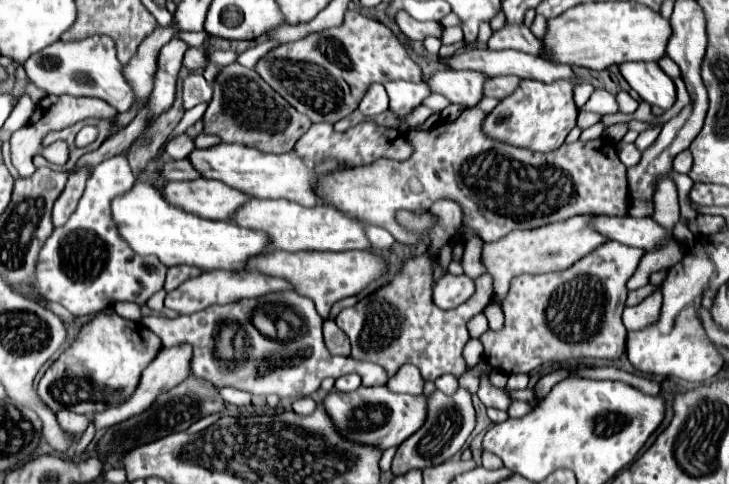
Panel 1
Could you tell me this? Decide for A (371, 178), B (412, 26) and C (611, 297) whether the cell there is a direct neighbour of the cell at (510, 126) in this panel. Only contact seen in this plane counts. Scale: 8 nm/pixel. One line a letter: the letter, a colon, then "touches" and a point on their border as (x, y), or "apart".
A: touches (512, 144)
B: apart
C: apart

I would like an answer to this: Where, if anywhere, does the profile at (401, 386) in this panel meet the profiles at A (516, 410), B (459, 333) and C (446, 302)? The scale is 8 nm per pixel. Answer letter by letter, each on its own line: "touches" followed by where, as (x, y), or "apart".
A: apart
B: touches (413, 366)
C: apart

